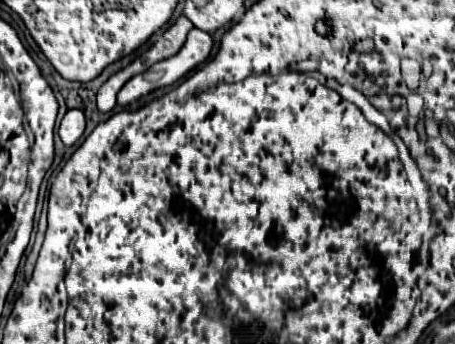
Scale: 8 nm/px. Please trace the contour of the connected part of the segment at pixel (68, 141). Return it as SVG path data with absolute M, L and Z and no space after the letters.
M74 108L74 110L66 112L66 116L60 122L60 130L58 130L58 134L60 134L60 138L62 138L66 148L74 146L80 140L82 132L84 132L84 126L86 126L86 120L84 120L82 110Z

